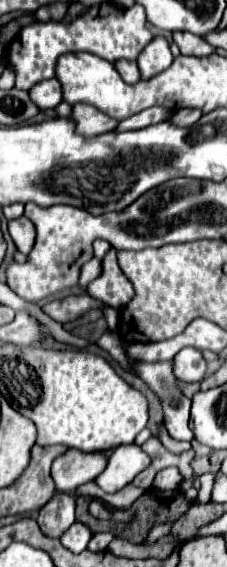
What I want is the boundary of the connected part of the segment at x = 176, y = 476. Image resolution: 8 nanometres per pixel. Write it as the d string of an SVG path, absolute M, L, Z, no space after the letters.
M169 467L169 469L161 469L157 475L155 475L155 481L153 485L161 491L171 491L171 489L177 489L181 485L183 477L179 473L179 469L175 467Z

